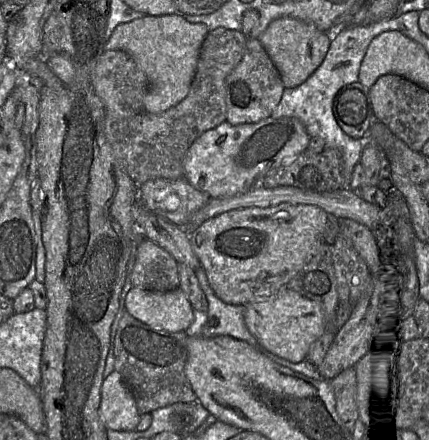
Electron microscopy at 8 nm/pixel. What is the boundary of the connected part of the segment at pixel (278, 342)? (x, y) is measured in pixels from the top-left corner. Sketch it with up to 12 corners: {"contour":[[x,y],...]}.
{"contour":[[288,287],[246,305],[263,347],[294,363],[326,329],[321,305]]}

